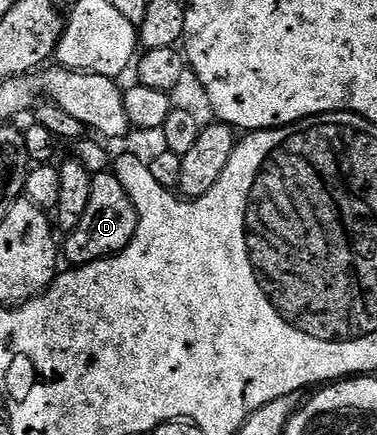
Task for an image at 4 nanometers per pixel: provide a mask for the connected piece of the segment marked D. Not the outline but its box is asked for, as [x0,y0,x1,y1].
[60,172,136,267]

